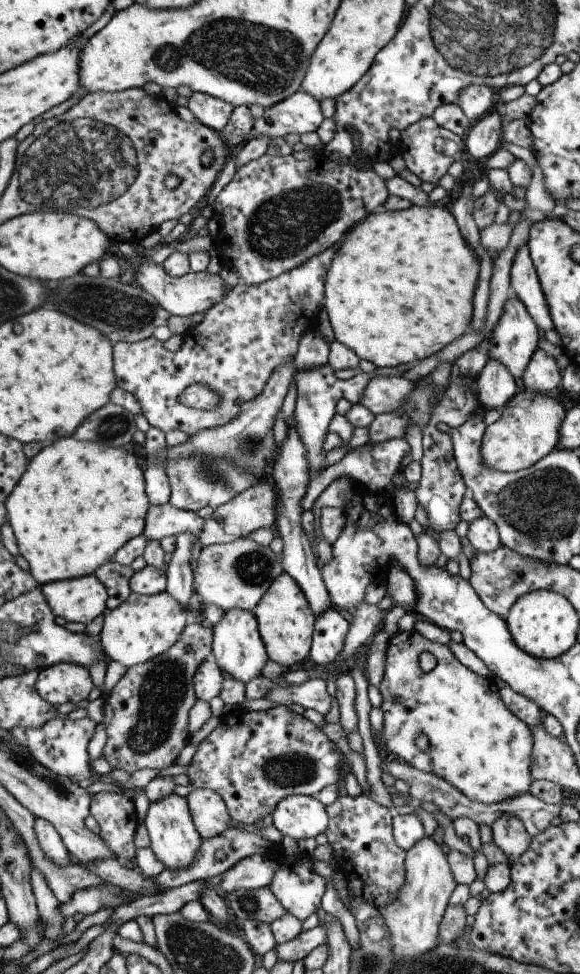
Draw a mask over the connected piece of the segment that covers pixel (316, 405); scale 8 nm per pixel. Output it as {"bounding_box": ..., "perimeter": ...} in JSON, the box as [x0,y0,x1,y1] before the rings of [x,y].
{"bounding_box":[294,364,373,477],"perimeter":[[[327,364],[327,366],[321,366],[321,368],[309,368],[309,370],[303,370],[301,374],[297,374],[297,398],[296,398],[296,410],[294,412],[294,423],[303,444],[307,446],[307,460],[309,460],[309,470],[316,473],[318,477],[322,472],[327,470],[325,467],[325,440],[329,435],[329,424],[335,416],[335,406],[341,398],[346,399],[356,404],[361,403],[363,398],[363,392],[367,388],[367,384],[371,382],[373,374],[364,373],[362,370],[354,378],[347,380],[339,380],[336,376],[336,372]]]}

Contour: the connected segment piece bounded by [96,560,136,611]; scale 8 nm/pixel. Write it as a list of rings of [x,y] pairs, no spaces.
[[[114,560],[107,562],[97,570],[97,578],[108,588],[108,611],[122,606],[131,596],[132,589],[130,583],[135,574],[136,572],[131,566],[118,564]]]

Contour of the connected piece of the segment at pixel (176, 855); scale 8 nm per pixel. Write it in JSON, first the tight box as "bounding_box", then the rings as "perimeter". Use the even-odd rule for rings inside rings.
{"bounding_box":[144,793,204,870],"perimeter":[[[174,793],[165,800],[150,803],[144,825],[148,830],[153,852],[165,864],[165,868],[185,870],[187,866],[196,864],[204,846],[204,839],[197,831],[196,824],[193,821],[188,798],[183,798],[183,796]]]}

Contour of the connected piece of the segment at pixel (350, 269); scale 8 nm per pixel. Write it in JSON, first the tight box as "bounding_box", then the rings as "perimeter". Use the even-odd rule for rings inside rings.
{"bounding_box":[325,206,479,367],"perimeter":[[[409,206],[405,210],[379,210],[371,214],[365,221],[358,223],[343,238],[337,256],[329,268],[328,278],[325,280],[325,308],[329,317],[336,341],[345,344],[363,360],[369,360],[374,367],[394,367],[401,364],[411,364],[415,360],[432,357],[441,348],[448,346],[455,338],[460,338],[469,327],[471,319],[471,302],[473,290],[477,285],[479,275],[479,260],[477,252],[473,252],[467,242],[461,238],[454,217],[443,206]]]}

